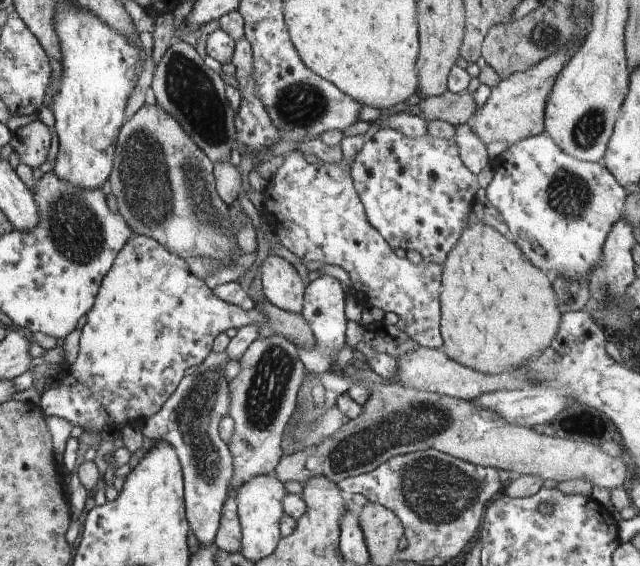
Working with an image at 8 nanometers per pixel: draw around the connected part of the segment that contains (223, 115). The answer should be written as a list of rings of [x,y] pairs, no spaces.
[[[173,40],[156,65],[151,83],[156,102],[181,122],[214,163],[228,162],[236,142],[235,111],[226,98],[224,86],[220,74],[206,66],[196,48],[184,40]]]

